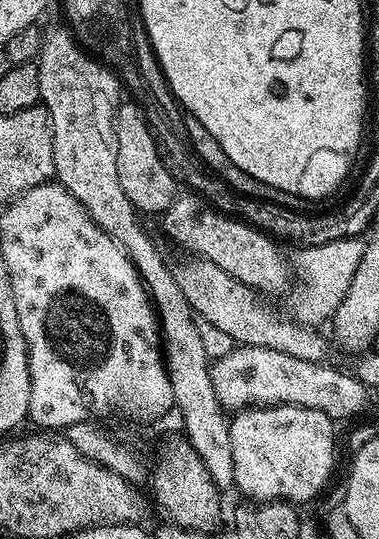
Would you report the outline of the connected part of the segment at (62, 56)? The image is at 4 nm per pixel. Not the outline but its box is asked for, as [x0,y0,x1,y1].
[36,24,234,489]

